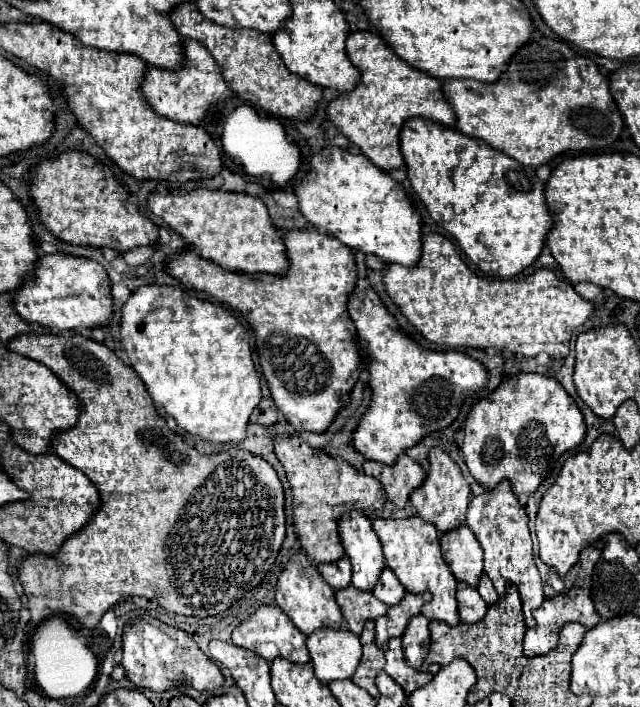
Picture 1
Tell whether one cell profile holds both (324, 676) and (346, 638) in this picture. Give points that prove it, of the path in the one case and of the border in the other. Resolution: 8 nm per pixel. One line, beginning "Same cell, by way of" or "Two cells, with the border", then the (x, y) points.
Same cell, by way of (337, 655)

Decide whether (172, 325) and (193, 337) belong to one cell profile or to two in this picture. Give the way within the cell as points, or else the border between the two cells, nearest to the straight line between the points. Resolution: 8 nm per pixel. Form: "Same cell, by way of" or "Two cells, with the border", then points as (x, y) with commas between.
Same cell, by way of (192, 339)

